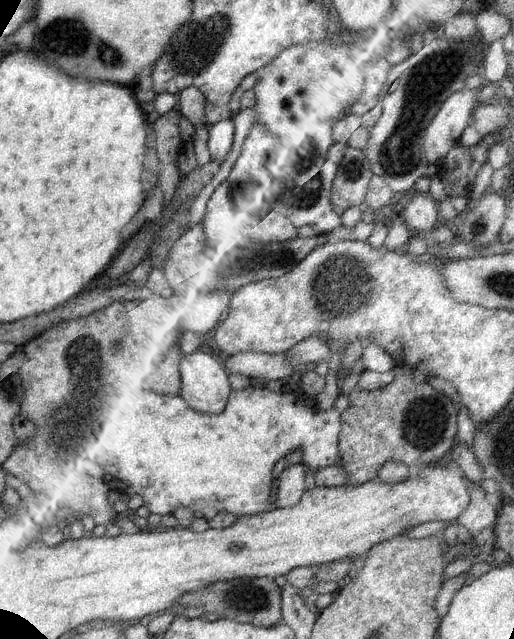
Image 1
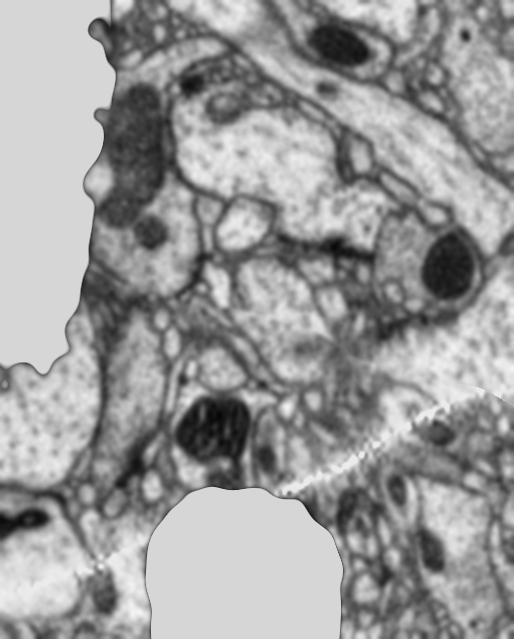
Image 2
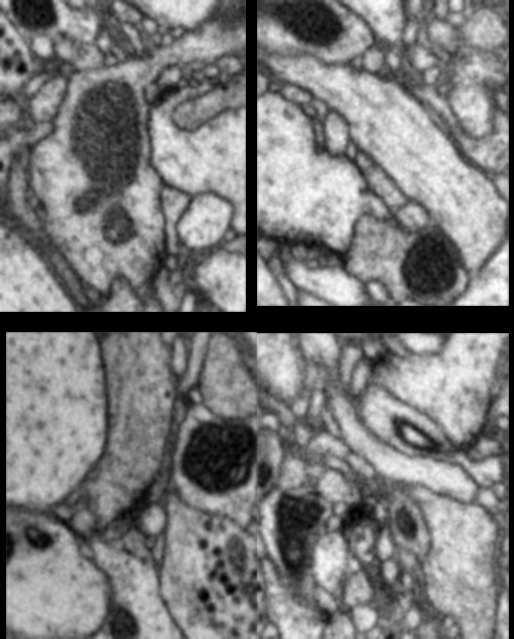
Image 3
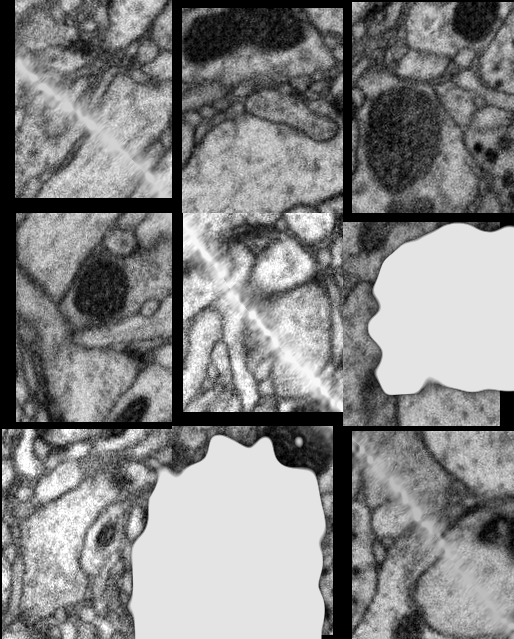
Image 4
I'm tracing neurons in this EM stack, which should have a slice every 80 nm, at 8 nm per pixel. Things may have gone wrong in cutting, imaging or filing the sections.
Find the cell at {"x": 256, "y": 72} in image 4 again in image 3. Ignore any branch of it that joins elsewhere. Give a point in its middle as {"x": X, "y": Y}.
{"x": 102, "y": 197}

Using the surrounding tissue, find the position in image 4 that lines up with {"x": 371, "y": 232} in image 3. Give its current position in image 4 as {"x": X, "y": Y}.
{"x": 157, "y": 245}

